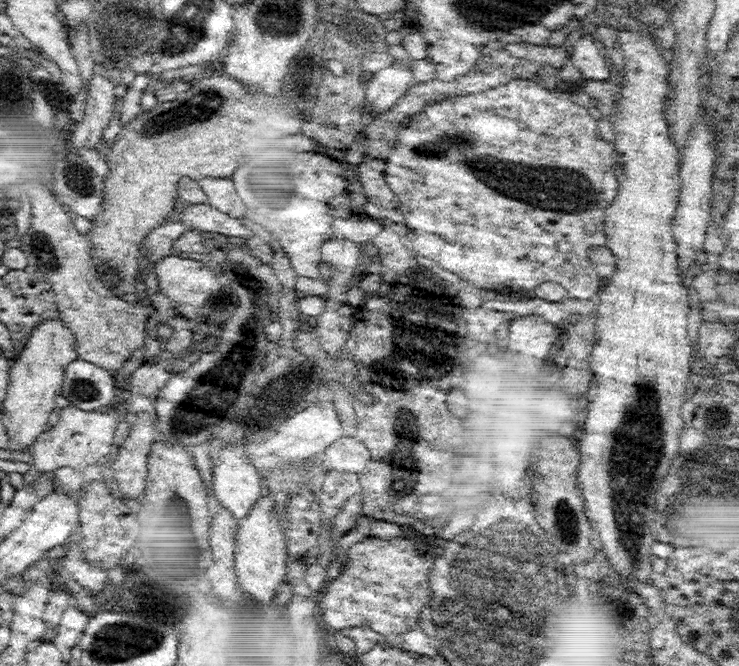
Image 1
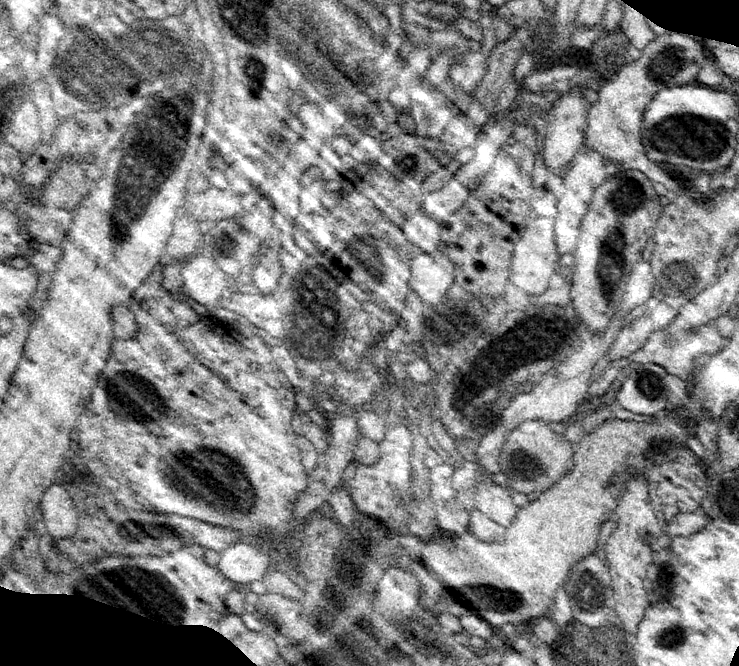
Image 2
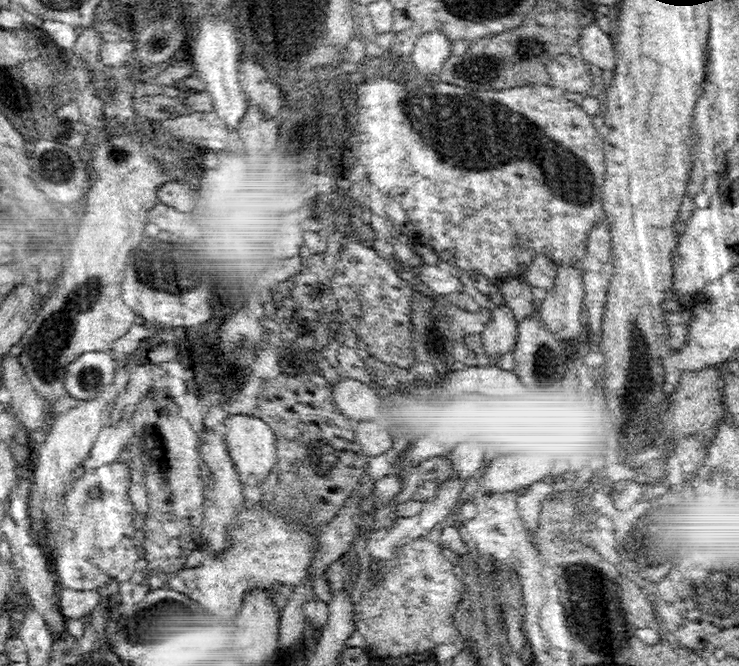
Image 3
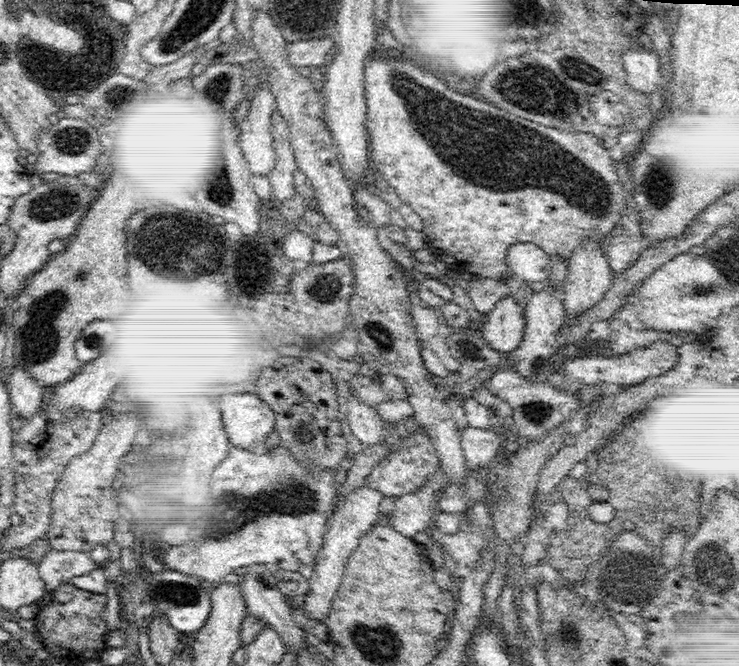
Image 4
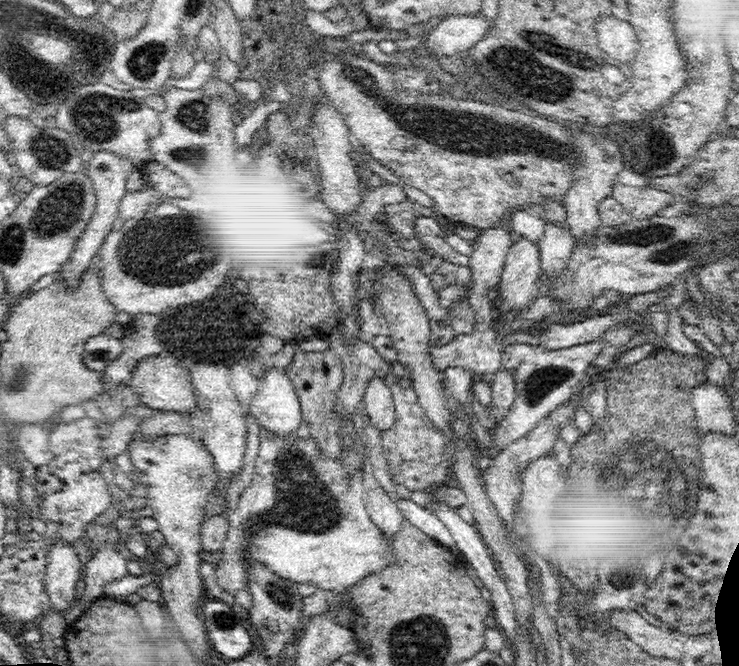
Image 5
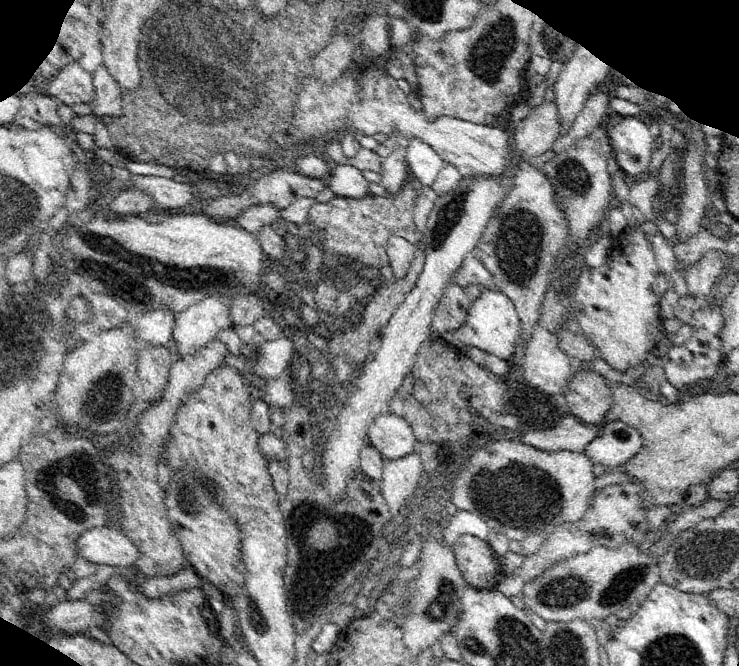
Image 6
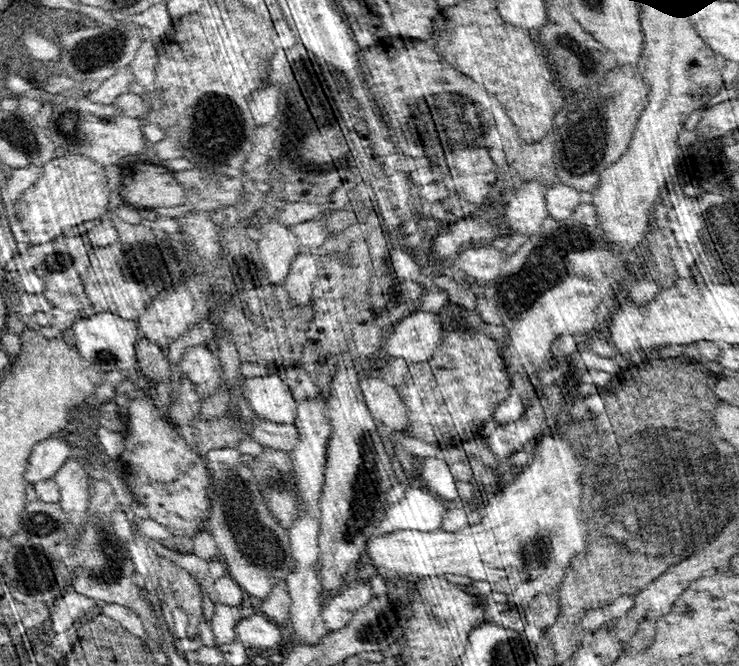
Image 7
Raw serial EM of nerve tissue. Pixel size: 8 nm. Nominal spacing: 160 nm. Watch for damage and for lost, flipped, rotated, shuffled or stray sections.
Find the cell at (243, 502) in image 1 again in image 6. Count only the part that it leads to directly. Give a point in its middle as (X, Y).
(491, 322)

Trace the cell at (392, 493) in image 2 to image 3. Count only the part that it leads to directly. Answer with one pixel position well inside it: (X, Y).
(288, 241)

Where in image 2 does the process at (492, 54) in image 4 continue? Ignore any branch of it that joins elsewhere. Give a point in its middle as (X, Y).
(245, 562)

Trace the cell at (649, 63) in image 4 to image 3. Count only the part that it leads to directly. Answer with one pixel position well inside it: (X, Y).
(597, 48)

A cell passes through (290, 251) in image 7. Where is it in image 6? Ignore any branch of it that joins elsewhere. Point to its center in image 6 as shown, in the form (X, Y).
(399, 477)

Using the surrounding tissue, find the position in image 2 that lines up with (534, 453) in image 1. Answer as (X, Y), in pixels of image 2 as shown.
(259, 162)

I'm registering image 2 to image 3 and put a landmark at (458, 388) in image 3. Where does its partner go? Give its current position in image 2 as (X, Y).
(311, 264)

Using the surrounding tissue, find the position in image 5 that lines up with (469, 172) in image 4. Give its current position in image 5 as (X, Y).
(454, 152)

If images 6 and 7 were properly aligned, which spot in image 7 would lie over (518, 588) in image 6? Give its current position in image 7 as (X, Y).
(104, 179)

